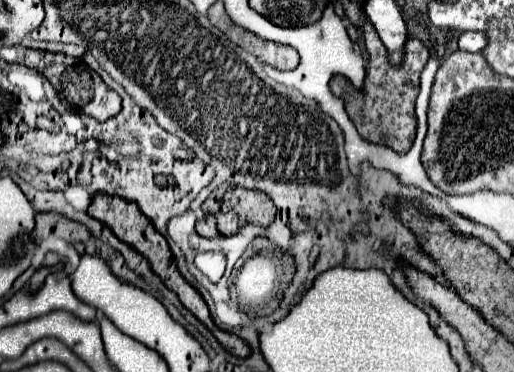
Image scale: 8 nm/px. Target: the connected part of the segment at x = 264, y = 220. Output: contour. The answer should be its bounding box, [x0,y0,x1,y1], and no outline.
[224,187,276,227]

